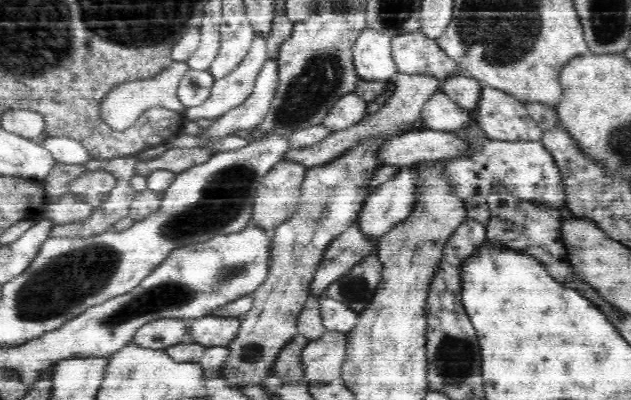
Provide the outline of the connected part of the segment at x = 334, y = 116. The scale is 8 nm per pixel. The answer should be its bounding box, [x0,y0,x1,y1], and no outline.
[322,92,368,131]

